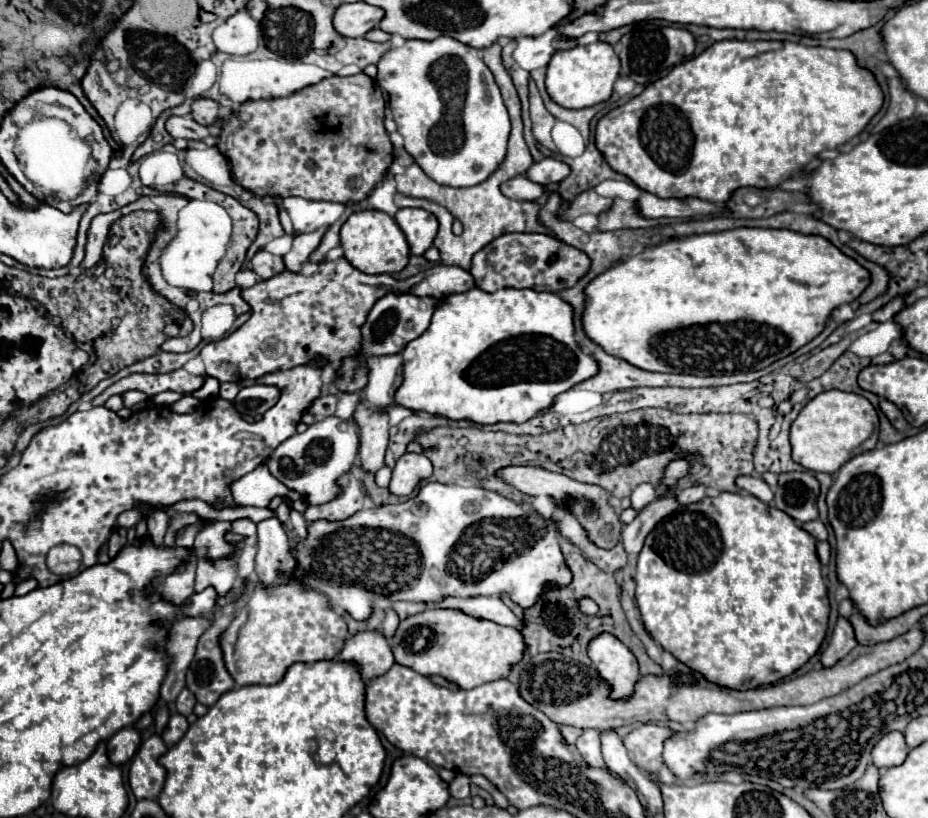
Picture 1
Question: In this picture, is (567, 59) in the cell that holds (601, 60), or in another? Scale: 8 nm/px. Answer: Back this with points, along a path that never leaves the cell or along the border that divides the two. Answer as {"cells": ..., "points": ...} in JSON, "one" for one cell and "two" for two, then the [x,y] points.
{"cells":"one","points":[[587,62],[570,55]]}

